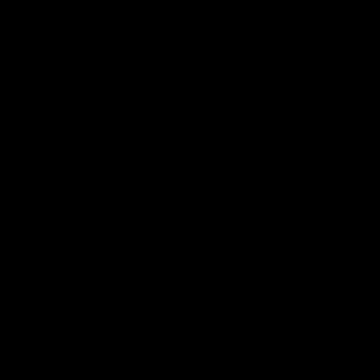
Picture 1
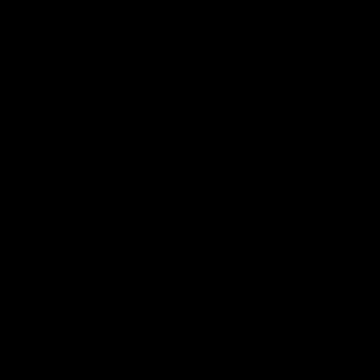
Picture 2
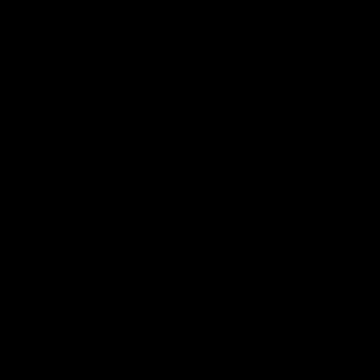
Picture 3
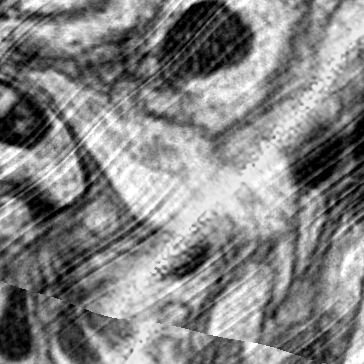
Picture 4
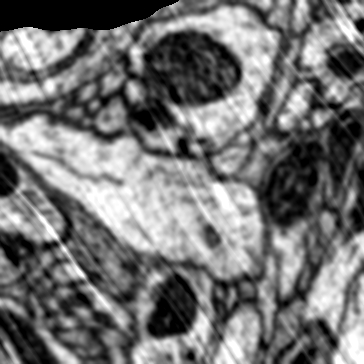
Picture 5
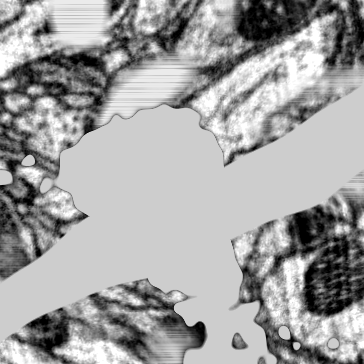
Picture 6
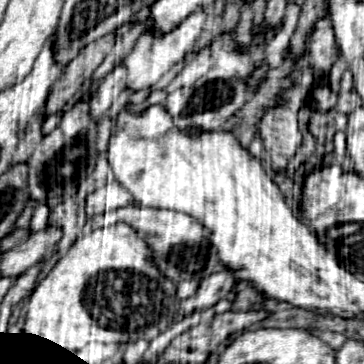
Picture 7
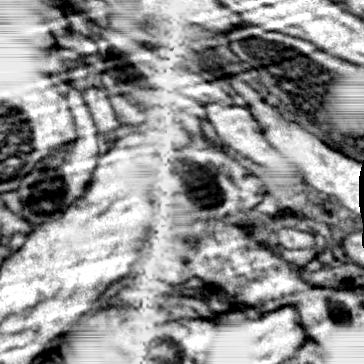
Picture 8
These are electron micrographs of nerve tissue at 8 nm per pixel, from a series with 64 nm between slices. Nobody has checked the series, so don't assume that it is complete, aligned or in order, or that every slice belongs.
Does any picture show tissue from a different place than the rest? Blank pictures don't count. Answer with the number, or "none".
none

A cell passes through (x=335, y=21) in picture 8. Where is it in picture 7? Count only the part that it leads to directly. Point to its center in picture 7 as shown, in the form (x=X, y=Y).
(x=34, y=10)

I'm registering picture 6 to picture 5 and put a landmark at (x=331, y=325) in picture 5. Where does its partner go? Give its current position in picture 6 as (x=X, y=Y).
(x=41, y=339)

